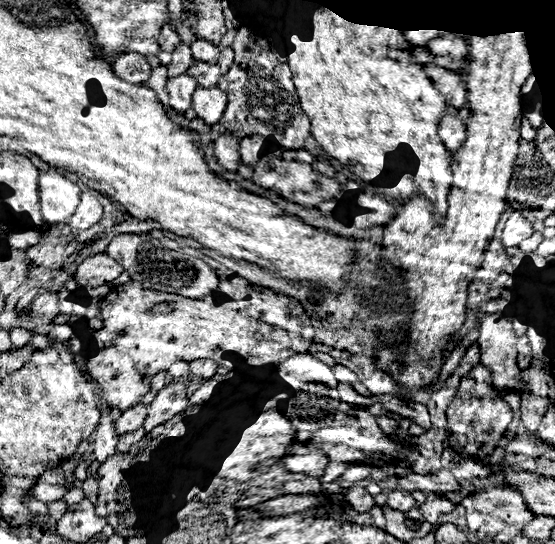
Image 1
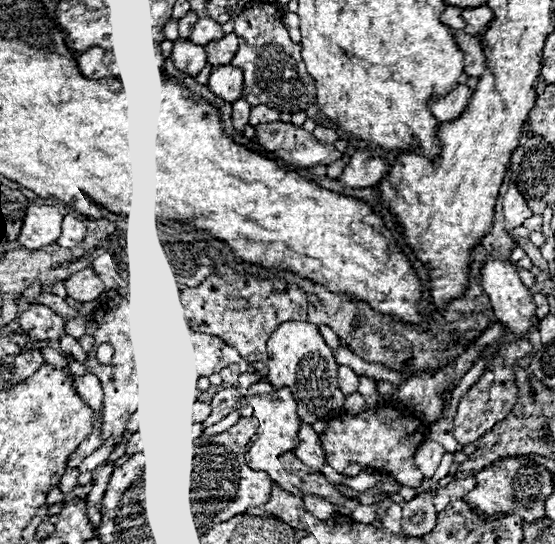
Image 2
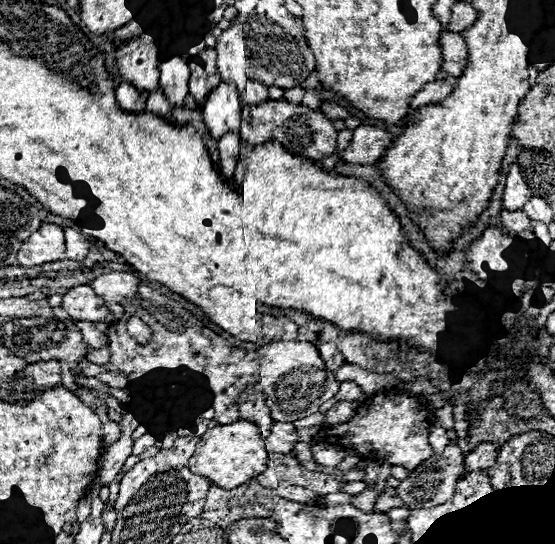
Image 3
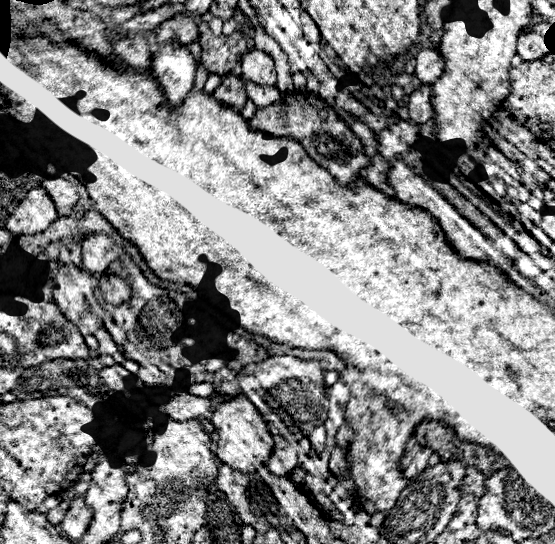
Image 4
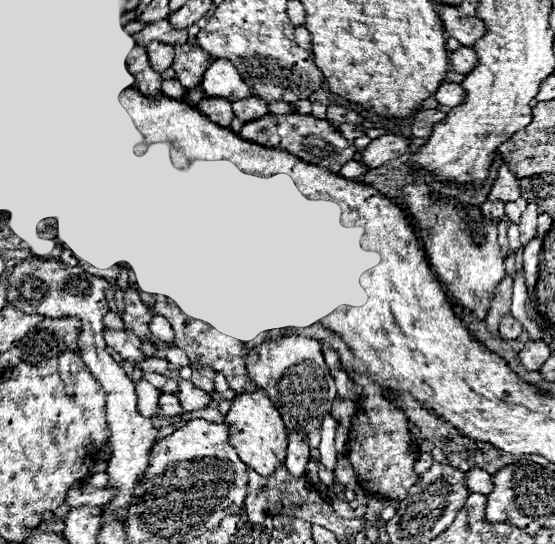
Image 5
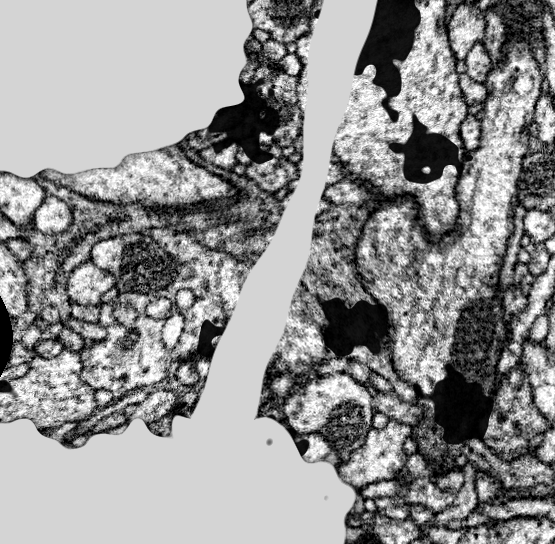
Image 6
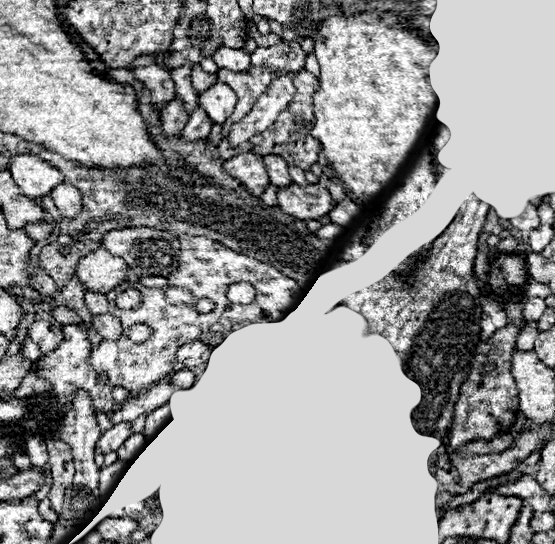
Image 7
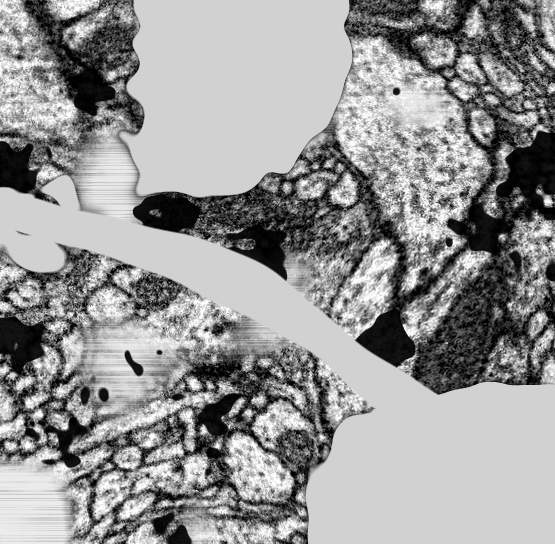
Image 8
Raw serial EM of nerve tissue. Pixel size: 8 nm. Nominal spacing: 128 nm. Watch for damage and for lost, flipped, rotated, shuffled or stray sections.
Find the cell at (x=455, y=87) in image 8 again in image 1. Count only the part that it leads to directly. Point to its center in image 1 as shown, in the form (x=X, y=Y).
(x=449, y=83)

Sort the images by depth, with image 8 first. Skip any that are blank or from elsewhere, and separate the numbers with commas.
8, 7, 6, 1, 2, 3, 5, 4

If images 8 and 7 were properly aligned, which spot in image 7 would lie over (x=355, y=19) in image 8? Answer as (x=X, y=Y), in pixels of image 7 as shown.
(x=345, y=25)

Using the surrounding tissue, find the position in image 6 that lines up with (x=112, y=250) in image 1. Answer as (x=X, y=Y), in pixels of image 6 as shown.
(x=93, y=255)

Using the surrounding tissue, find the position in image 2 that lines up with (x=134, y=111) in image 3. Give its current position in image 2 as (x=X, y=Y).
(x=94, y=74)

